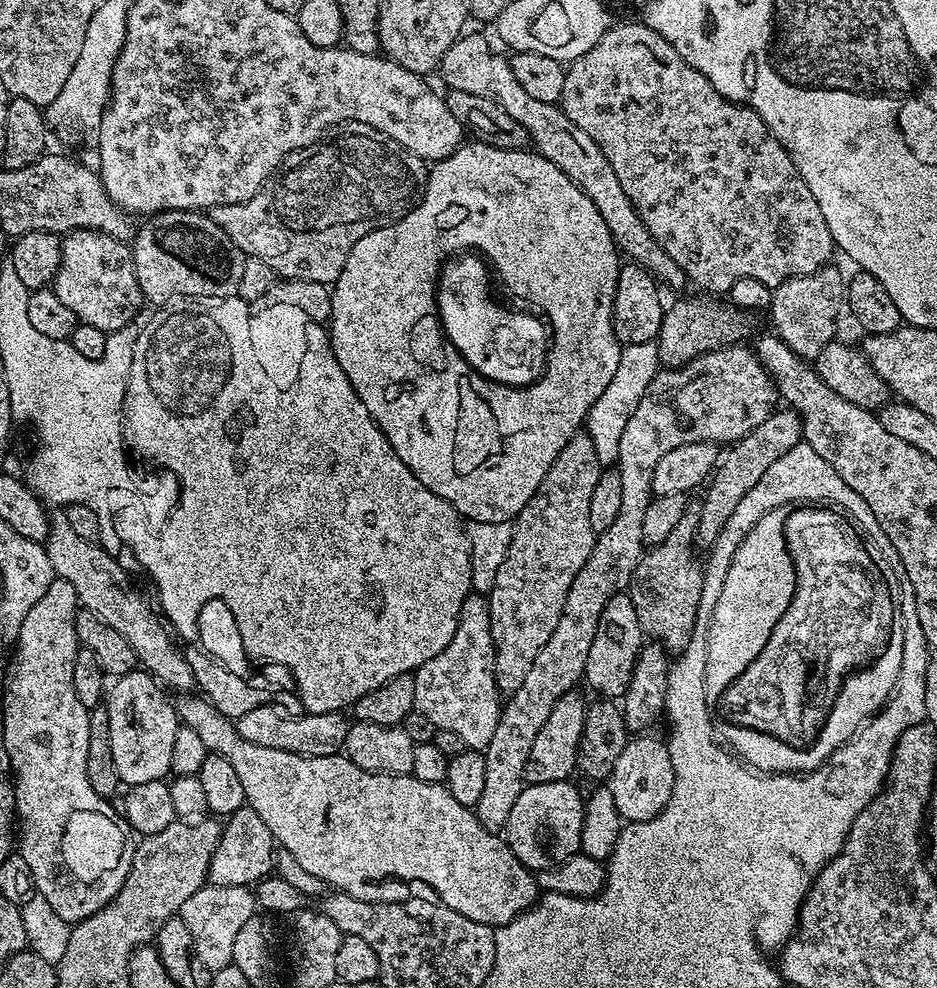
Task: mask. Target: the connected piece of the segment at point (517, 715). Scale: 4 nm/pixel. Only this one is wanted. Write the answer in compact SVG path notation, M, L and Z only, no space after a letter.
M748 346L719 348L686 362L681 368L664 368L650 382L638 408L630 415L618 447L618 471L622 478L622 506L618 518L614 518L610 530L597 535L594 550L590 558L586 558L586 566L578 570L566 594L562 618L558 618L550 642L546 642L538 658L534 658L534 666L530 666L522 686L507 697L500 710L498 726L494 726L494 738L490 738L487 748L483 749L486 782L474 811L486 830L499 833L506 826L510 809L526 786L526 758L530 758L530 746L534 746L538 730L546 726L546 718L550 718L558 698L573 691L576 683L584 680L586 654L590 654L602 609L610 598L627 589L640 557L646 551L642 522L646 519L646 506L650 506L654 498L654 466L658 466L670 450L690 442L731 446L777 411L776 383L768 376L755 351L744 347Z

